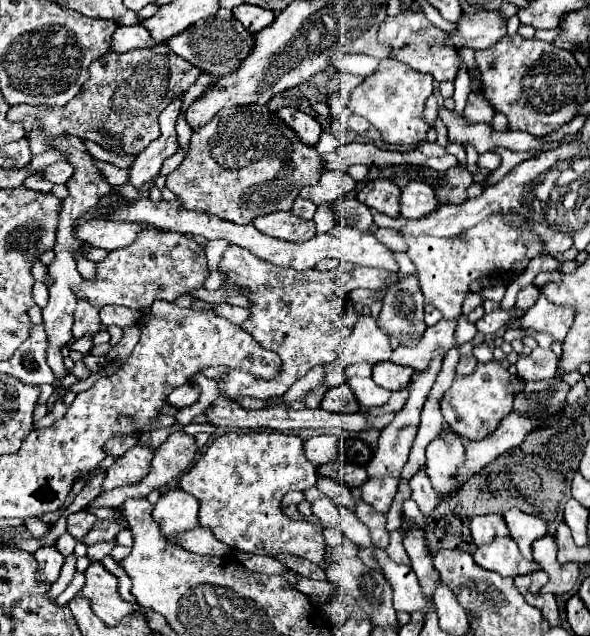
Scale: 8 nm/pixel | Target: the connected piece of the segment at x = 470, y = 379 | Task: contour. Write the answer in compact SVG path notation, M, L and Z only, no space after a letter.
M497 361L477 363L475 373L453 379L453 385L449 387L449 391L445 393L445 397L441 401L443 417L457 435L479 441L479 439L487 437L491 431L495 431L495 427L501 423L501 419L507 413L511 413L513 395L515 395L515 391L519 391L521 381L523 379L519 379L519 377L511 377L511 373L505 367L501 367Z

